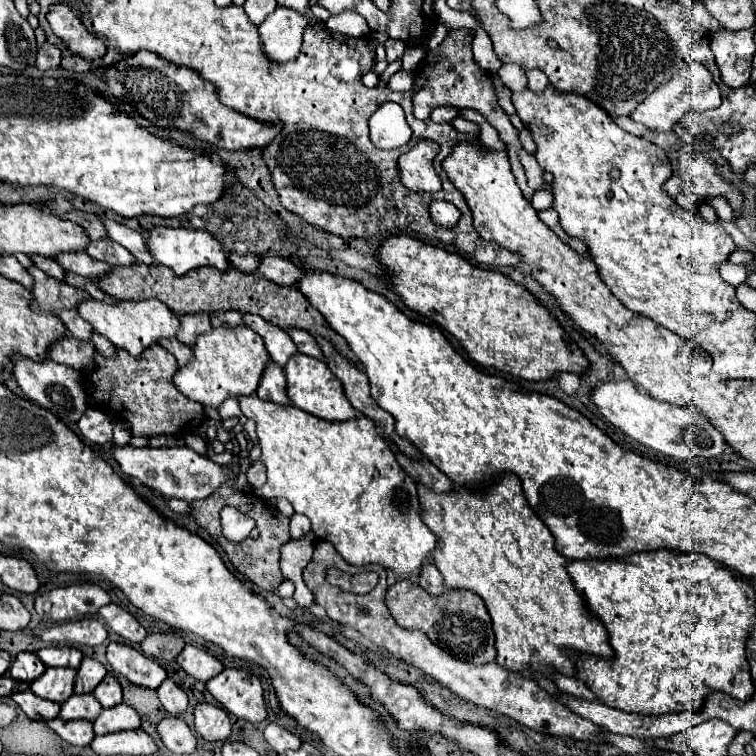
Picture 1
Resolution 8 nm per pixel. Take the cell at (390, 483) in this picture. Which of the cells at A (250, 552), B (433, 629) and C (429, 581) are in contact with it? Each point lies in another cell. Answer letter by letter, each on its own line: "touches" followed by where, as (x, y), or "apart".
A: touches (259, 496)
B: touches (408, 578)
C: touches (422, 568)

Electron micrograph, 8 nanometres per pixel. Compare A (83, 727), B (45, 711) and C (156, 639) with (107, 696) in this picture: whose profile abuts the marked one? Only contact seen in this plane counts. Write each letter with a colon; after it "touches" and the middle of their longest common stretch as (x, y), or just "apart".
A: apart
B: apart
C: apart

